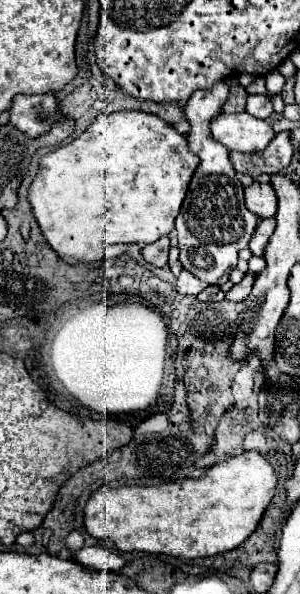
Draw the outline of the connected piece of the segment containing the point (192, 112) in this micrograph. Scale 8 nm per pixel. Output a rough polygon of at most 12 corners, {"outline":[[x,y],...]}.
{"outline":[[229,86],[183,110],[201,162],[175,220],[179,260],[205,284],[237,268],[259,216],[245,208],[211,116]]}

